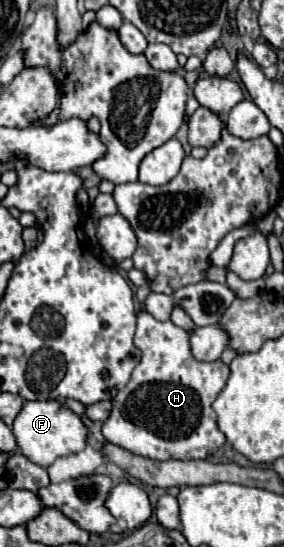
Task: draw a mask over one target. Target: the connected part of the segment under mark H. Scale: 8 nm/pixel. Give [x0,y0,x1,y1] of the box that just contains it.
[102,310,230,460]

